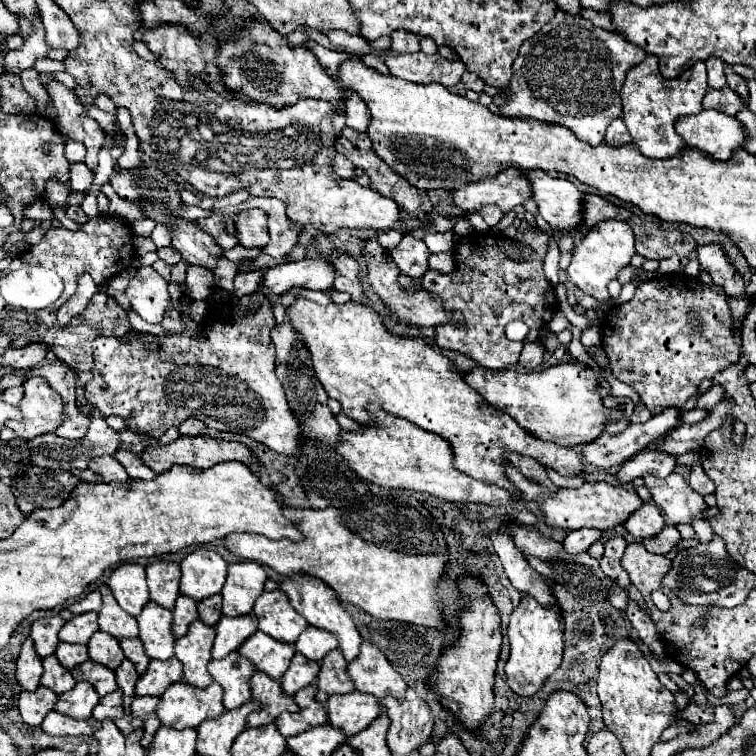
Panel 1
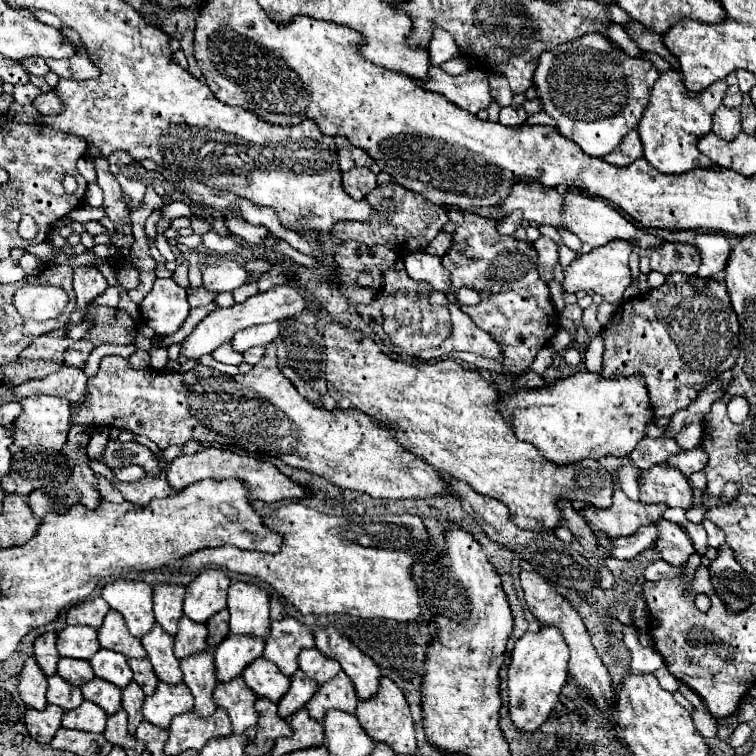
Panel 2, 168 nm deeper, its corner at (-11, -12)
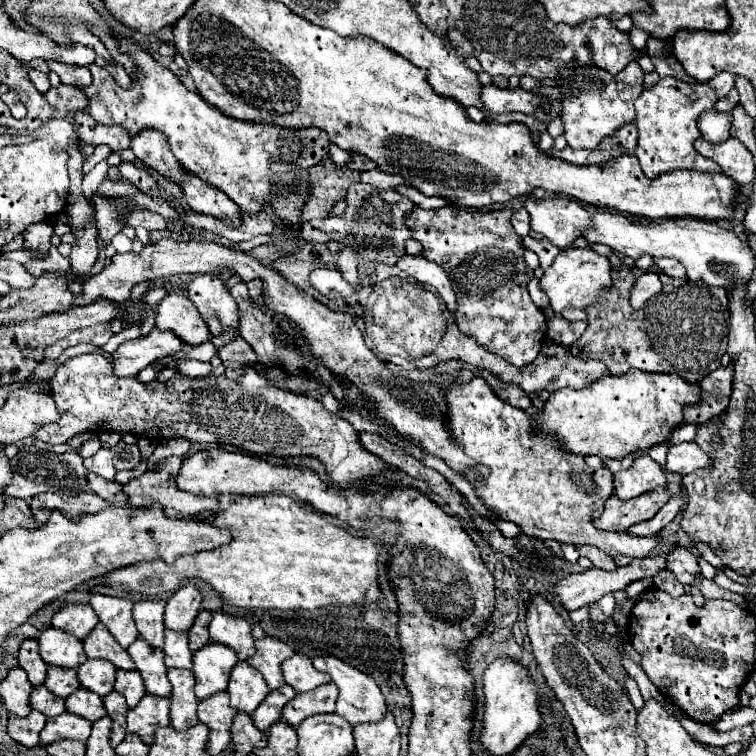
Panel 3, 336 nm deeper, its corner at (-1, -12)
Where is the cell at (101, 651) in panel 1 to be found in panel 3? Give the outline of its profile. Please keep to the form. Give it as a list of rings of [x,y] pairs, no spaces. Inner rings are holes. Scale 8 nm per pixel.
[[[86,660],[80,668],[78,668],[78,678],[80,684],[100,696],[106,696],[114,690],[114,674],[116,668],[114,664],[106,662],[106,660]]]

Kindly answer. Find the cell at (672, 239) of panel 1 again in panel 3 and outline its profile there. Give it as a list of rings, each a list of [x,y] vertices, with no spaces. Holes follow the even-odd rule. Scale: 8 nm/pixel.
[[[654,258],[654,262],[656,262],[656,266],[658,266],[662,272],[666,272],[666,274],[672,276],[672,278],[682,278],[682,276],[686,276],[686,268],[684,268],[678,260],[674,260],[674,258]]]

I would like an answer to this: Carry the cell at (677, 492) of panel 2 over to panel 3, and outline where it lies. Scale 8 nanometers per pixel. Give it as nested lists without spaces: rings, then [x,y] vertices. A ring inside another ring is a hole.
[[[640,454],[632,468],[614,474],[614,490],[622,500],[630,500],[642,496],[644,492],[666,488],[666,474],[658,462],[654,462],[648,454]]]

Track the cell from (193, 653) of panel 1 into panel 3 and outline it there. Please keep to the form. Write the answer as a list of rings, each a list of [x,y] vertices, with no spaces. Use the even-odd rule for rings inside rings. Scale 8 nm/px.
[[[170,668],[168,670],[168,680],[172,684],[172,706],[170,706],[170,718],[172,726],[182,732],[188,730],[190,726],[198,724],[196,718],[196,706],[198,698],[194,694],[194,672],[192,670],[182,670],[182,668]]]

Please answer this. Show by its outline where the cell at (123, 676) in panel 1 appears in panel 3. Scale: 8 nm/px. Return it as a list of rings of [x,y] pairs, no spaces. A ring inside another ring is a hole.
[[[110,692],[108,696],[104,696],[104,708],[108,712],[108,716],[112,718],[112,734],[110,734],[110,742],[116,746],[124,740],[126,736],[126,714],[128,714],[128,706],[126,700],[120,692]]]

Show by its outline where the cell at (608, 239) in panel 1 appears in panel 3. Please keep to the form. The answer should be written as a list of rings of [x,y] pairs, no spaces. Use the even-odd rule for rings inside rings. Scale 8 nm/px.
[[[566,248],[554,264],[544,272],[540,280],[542,290],[548,294],[552,310],[560,314],[566,308],[588,308],[592,306],[604,290],[610,290],[612,286],[612,266],[610,260],[596,254],[590,248]]]

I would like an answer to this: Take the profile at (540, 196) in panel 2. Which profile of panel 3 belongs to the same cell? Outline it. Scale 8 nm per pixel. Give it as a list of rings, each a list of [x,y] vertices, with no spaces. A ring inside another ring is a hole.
[[[528,198],[524,208],[530,214],[532,230],[550,238],[550,242],[560,248],[572,246],[582,230],[590,226],[590,214],[570,198]]]

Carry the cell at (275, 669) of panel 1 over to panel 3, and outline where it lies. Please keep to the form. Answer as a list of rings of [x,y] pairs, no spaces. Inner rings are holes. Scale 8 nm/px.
[[[238,662],[230,674],[228,694],[234,708],[252,714],[270,694],[270,688],[258,670],[254,670],[248,662]]]

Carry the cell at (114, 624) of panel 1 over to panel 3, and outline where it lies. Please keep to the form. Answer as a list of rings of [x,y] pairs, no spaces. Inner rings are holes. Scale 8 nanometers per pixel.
[[[98,622],[96,628],[86,636],[84,650],[88,658],[104,658],[110,660],[116,668],[134,670],[134,660],[130,660],[128,652],[114,640],[114,636],[110,636],[102,622]]]

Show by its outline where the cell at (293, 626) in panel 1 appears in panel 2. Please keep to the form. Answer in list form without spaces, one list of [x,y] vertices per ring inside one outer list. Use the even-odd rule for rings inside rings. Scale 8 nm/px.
[[[284,618],[270,624],[270,636],[266,638],[262,656],[272,660],[284,676],[292,676],[298,670],[298,654],[312,646],[314,636],[308,632],[308,628],[294,618]]]

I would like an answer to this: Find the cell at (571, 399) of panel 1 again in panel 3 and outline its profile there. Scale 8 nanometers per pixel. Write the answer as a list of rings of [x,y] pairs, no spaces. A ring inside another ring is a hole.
[[[628,370],[622,376],[606,374],[594,384],[574,390],[562,388],[550,396],[544,410],[538,412],[534,428],[552,434],[562,452],[606,458],[624,458],[630,452],[646,450],[654,444],[666,442],[670,430],[682,422],[682,408],[698,400],[698,386],[686,384],[676,374],[648,374]]]

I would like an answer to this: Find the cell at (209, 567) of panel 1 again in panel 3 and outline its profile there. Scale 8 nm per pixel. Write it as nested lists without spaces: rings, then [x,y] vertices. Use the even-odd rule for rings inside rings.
[[[192,584],[182,586],[178,592],[174,592],[168,598],[164,624],[170,630],[188,632],[200,610],[202,610],[202,594],[200,594],[200,590],[196,586],[192,586]]]

